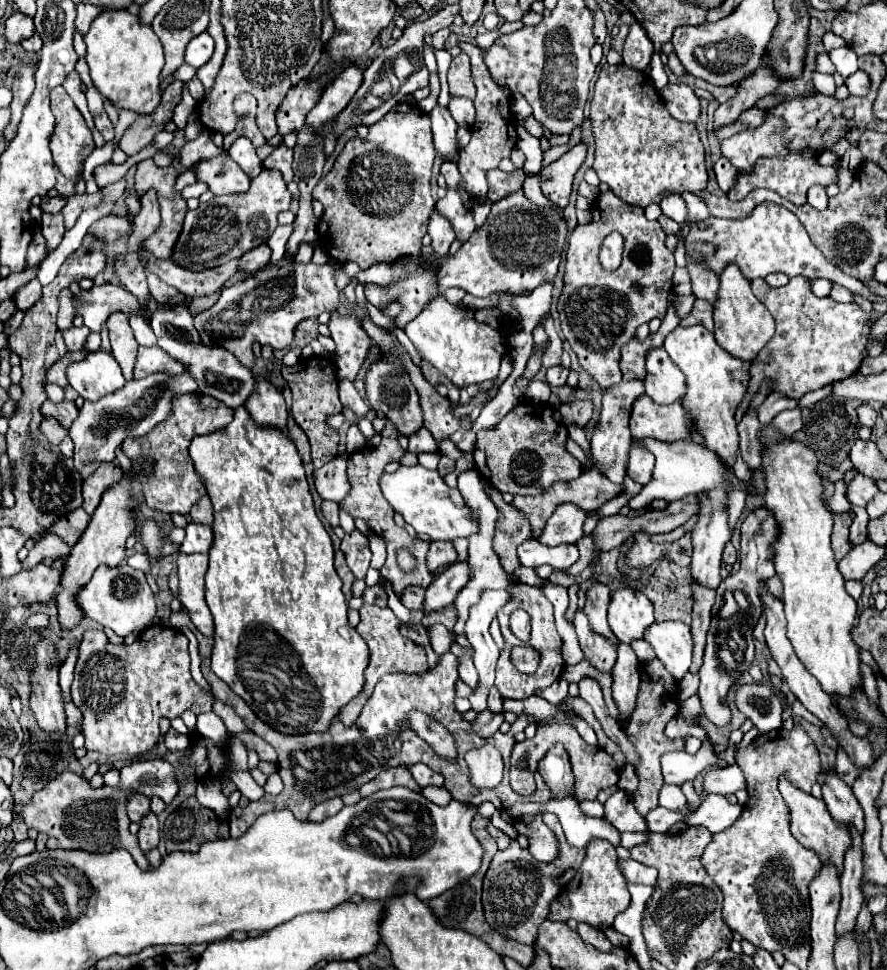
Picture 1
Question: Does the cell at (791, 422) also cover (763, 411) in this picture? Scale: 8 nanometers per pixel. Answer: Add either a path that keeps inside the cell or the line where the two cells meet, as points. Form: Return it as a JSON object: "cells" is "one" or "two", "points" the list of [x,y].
{"cells":"two","points":[[772,423],[772,420],[779,413],[782,413],[786,410],[793,410],[799,408]]}

